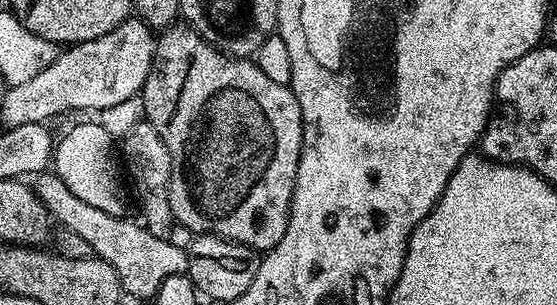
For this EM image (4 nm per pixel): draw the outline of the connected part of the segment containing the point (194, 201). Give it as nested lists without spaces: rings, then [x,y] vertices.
[[[174,24],[164,31],[165,34],[156,39],[153,52],[153,63],[141,89],[140,98],[145,105],[144,117],[153,125],[155,132],[163,136],[163,144],[167,144],[167,152],[171,152],[171,180],[169,181],[169,203],[174,223],[185,226],[198,234],[217,234],[221,238],[229,238],[258,252],[268,252],[283,240],[289,223],[289,205],[293,202],[293,189],[297,183],[297,169],[301,155],[303,140],[303,120],[299,100],[293,95],[292,89],[284,81],[276,82],[265,70],[260,70],[249,58],[235,58],[224,54],[222,50],[205,41],[196,30],[185,24]]]

